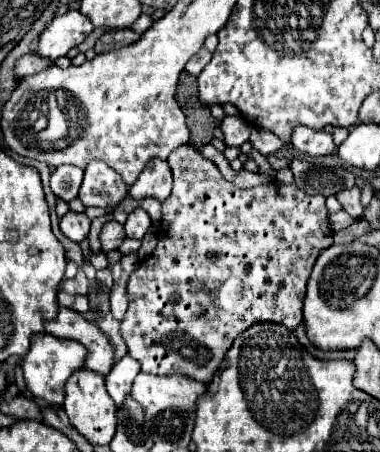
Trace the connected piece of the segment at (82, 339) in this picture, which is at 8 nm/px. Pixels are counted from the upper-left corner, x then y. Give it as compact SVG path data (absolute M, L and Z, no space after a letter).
M61 307L57 317L49 323L45 323L47 331L61 339L73 339L87 347L87 369L107 375L113 369L115 363L115 349L109 339L95 323L91 323L85 315Z

